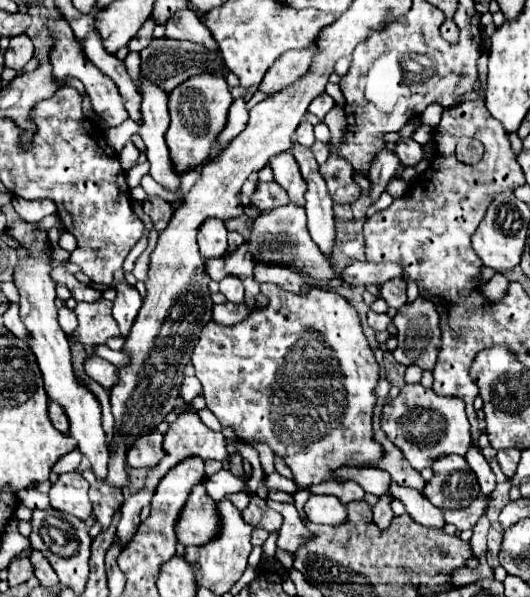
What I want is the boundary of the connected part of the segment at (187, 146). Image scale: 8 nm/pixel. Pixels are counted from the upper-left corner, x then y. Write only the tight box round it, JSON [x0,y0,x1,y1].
[165,74,233,174]

